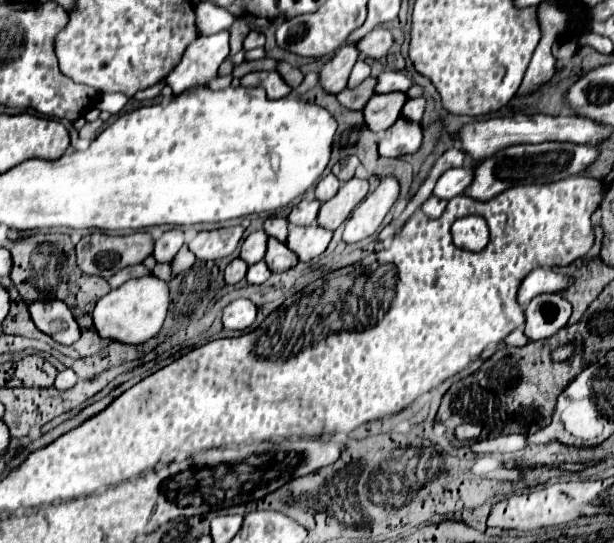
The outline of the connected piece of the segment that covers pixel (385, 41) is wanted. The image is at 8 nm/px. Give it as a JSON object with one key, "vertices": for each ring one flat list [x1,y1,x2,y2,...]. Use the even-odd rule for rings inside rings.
{"vertices":[[376,27,358,41,358,49,362,51,362,57,372,57,372,59,386,57,392,45,394,45,394,37,386,27]]}

